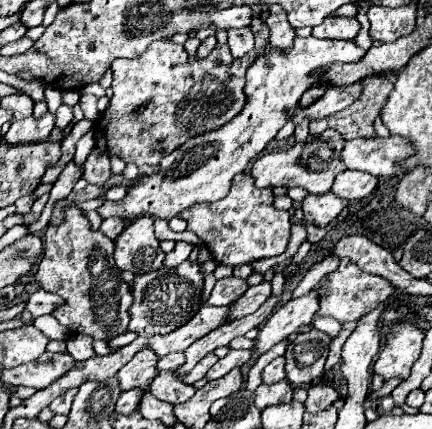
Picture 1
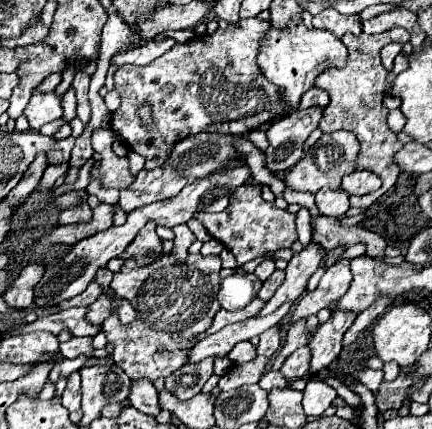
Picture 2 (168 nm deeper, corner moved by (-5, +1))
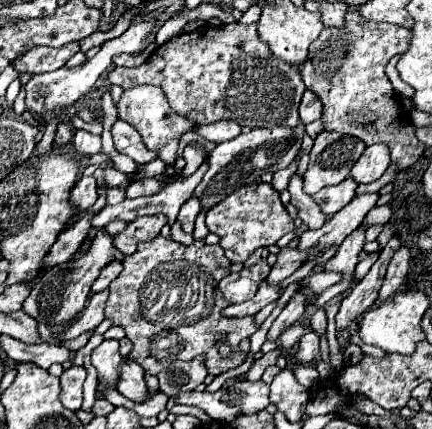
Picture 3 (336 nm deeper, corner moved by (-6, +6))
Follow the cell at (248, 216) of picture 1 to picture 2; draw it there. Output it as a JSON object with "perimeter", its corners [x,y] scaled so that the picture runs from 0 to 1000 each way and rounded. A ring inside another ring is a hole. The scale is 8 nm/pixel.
{"perimeter":[[[567,427],[549,436],[530,464],[530,478],[512,497],[456,492],[456,501],[447,506],[470,520],[470,529],[484,538],[493,557],[516,566],[544,594],[549,622],[563,622],[572,608],[609,590],[664,580],[688,562],[683,501],[655,487],[641,487],[637,473],[618,473],[604,459],[604,431],[586,431],[586,427]]]}

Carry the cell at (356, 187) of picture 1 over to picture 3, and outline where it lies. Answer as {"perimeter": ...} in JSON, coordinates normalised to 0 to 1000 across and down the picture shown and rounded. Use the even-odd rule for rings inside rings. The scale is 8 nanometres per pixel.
{"perimeter":[[[861,336],[843,350],[833,373],[819,382],[810,410],[829,429],[856,429],[856,424],[875,420],[898,387],[903,387],[898,340],[894,336]]]}

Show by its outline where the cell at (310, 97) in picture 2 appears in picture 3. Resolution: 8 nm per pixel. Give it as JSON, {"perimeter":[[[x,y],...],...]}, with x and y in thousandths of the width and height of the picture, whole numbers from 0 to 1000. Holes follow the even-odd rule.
{"perimeter":[[[708,210],[704,224],[699,224],[690,261],[694,261],[694,284],[718,289],[718,284],[727,284],[727,280],[736,280],[745,270],[745,238],[731,228],[727,214]]]}

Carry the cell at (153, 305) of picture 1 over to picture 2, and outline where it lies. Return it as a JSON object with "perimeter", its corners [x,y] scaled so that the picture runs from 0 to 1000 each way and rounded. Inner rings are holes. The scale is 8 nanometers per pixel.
{"perimeter":[[[461,590],[461,594],[438,594],[419,613],[400,594],[377,594],[368,608],[336,618],[336,622],[317,622],[299,604],[299,608],[289,608],[285,627],[275,636],[266,636],[266,646],[257,655],[257,678],[271,697],[294,697],[308,711],[308,720],[317,725],[317,744],[299,758],[285,758],[285,753],[275,753],[271,734],[257,734],[252,744],[243,744],[234,772],[238,776],[248,772],[243,776],[248,795],[262,800],[262,809],[266,809],[257,832],[294,869],[299,883],[363,888],[368,879],[391,879],[400,865],[410,865],[419,851],[428,851],[433,823],[447,809],[442,786],[475,772],[488,758],[493,734],[512,720],[512,711],[502,702],[502,669],[512,655],[507,627],[512,627],[507,594],[470,599]]]}

